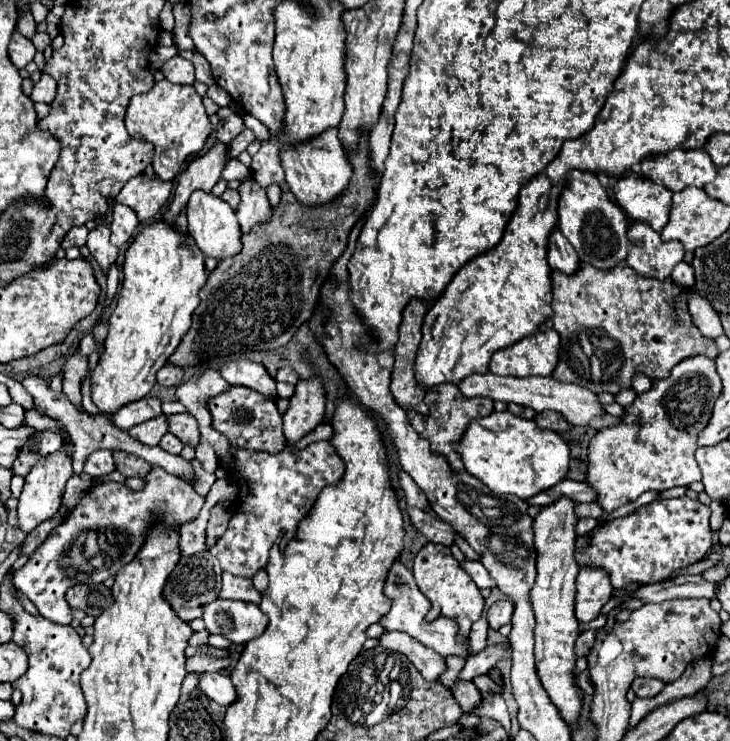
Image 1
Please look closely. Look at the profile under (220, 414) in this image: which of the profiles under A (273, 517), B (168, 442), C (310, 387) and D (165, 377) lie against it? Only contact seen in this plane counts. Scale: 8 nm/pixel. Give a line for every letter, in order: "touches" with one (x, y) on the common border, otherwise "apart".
A: touches (225, 435)
B: apart
C: touches (283, 430)
D: apart

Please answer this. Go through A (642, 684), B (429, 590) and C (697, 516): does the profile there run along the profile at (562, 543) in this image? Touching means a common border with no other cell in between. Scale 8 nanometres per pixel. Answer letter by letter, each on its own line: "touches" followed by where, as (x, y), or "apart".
A: apart
B: apart
C: touches (576, 559)

